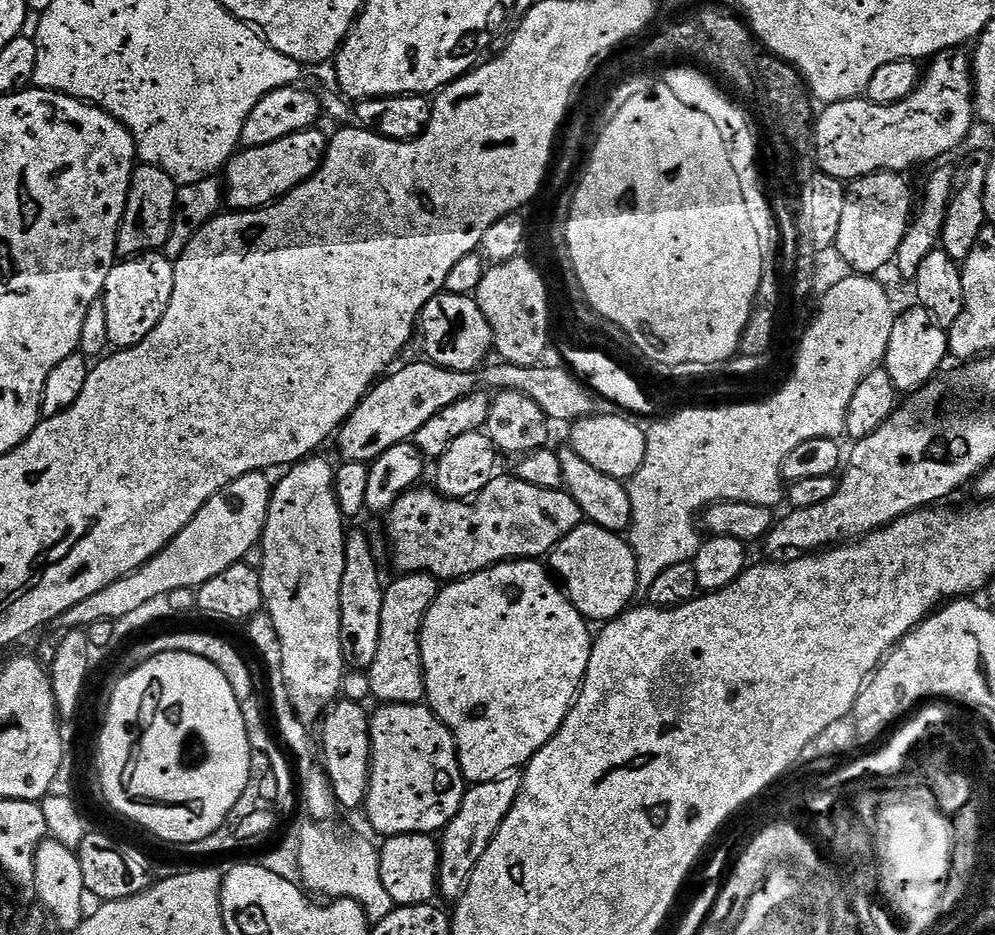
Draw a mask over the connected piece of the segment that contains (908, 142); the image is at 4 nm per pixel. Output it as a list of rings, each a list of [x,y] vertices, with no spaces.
[[[941,54],[927,65],[926,73],[923,75],[922,81],[909,96],[902,101],[894,104],[879,104],[867,98],[857,98],[854,100],[843,100],[837,104],[827,105],[823,109],[824,113],[819,113],[818,119],[814,124],[814,160],[817,160],[819,171],[832,176],[843,182],[851,182],[860,179],[861,176],[869,176],[875,172],[898,172],[907,173],[907,168],[916,168],[919,164],[928,164],[931,160],[940,160],[943,156],[948,156],[968,135],[972,132],[972,116],[974,120],[974,76],[970,71],[970,60],[964,54],[948,55]]]

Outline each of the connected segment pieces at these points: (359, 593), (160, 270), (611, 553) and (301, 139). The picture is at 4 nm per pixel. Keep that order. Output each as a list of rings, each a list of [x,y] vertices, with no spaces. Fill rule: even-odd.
[[[364,532],[347,533],[344,541],[346,570],[342,574],[340,613],[342,614],[342,650],[347,667],[352,670],[367,670],[378,654],[378,638],[382,626],[382,598],[385,581],[380,581],[380,568],[372,553],[372,544]]]
[[[145,254],[135,258],[121,259],[110,270],[106,278],[106,286],[102,297],[102,308],[104,304],[104,324],[108,327],[108,340],[117,349],[131,348],[134,344],[141,344],[147,336],[158,326],[160,319],[166,314],[166,310],[172,301],[174,286],[176,285],[175,263],[164,254]]]
[[[581,522],[550,553],[555,575],[566,585],[572,603],[589,622],[615,620],[635,601],[632,599],[640,588],[640,565],[636,563],[633,545],[624,539],[597,524]]]
[[[317,130],[295,132],[273,144],[257,144],[237,151],[228,161],[226,173],[226,204],[232,210],[251,210],[276,203],[281,196],[293,192],[299,184],[312,179],[324,161],[329,137]]]

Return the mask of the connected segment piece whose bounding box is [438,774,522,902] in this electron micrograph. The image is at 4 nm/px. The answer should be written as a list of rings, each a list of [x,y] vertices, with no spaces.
[[[509,774],[501,780],[473,784],[465,791],[464,801],[458,814],[442,832],[442,867],[438,885],[441,897],[445,896],[449,902],[455,902],[464,895],[465,890],[468,889],[468,879],[474,874],[482,854],[486,854],[486,850],[498,834],[506,814],[510,814],[520,793],[521,783],[519,775]]]

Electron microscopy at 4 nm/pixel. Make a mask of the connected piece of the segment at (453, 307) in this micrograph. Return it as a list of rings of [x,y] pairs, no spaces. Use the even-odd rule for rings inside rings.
[[[445,290],[430,298],[420,315],[419,331],[424,332],[424,352],[429,361],[440,364],[455,372],[475,372],[489,359],[494,348],[494,337],[486,314],[471,295],[459,296],[456,292]]]

